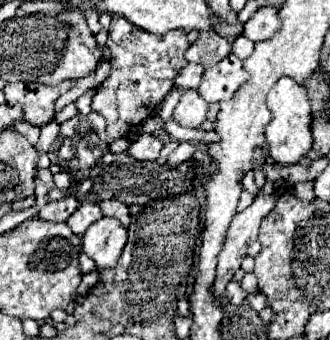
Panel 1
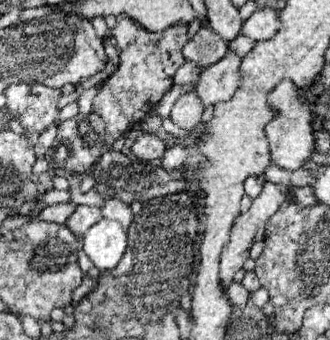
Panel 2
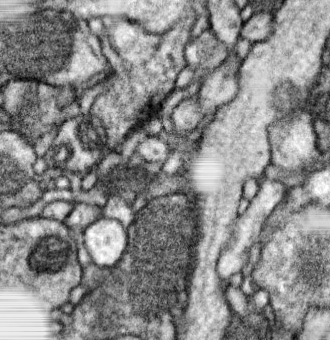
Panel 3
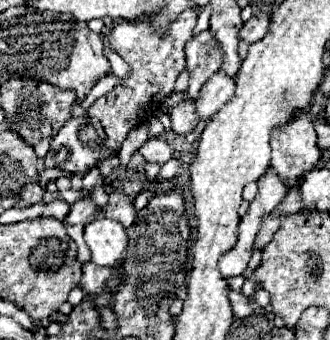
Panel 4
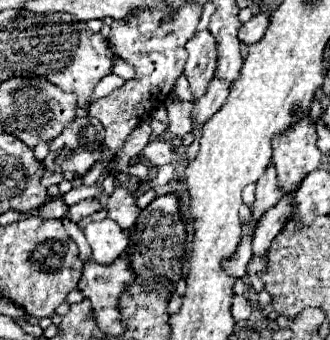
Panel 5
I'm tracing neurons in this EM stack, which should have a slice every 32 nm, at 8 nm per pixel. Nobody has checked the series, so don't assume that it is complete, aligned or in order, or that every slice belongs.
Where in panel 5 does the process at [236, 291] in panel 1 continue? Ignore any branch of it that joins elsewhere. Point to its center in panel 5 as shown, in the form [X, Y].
[242, 310]

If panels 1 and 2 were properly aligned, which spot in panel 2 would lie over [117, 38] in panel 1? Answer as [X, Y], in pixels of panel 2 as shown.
[120, 38]

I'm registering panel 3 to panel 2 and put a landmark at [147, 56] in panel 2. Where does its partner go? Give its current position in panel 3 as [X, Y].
[146, 58]

